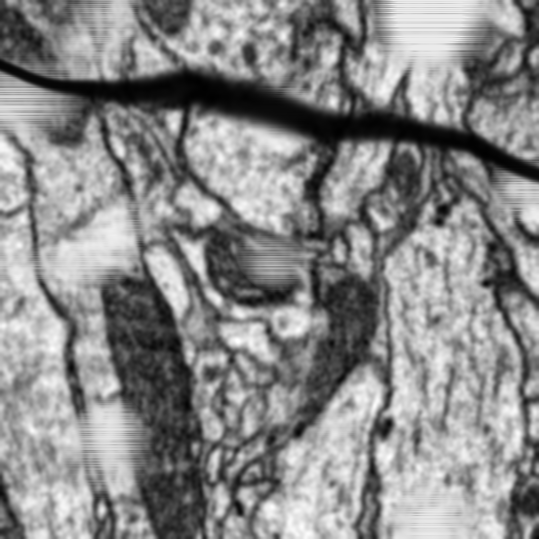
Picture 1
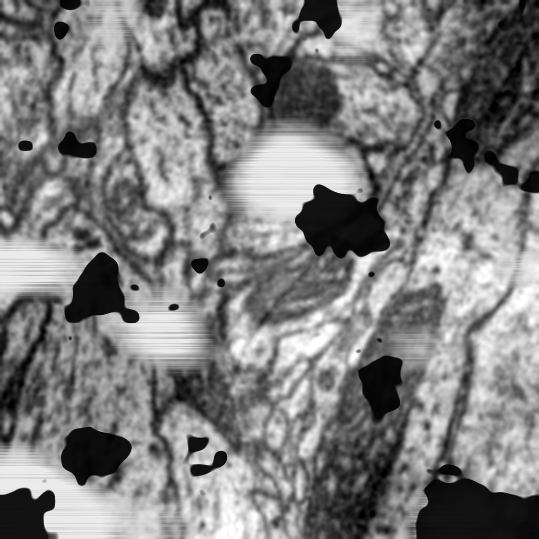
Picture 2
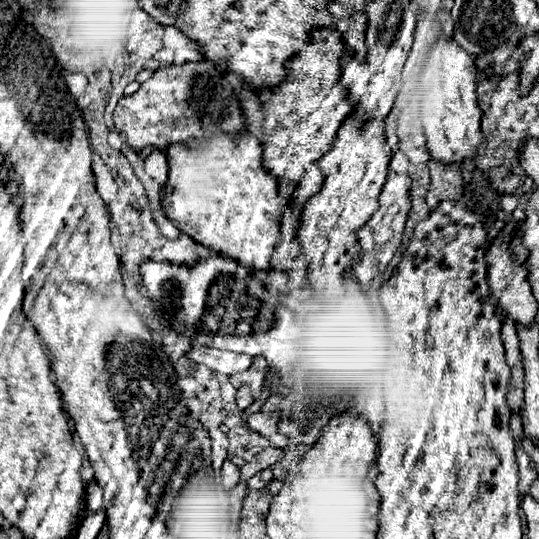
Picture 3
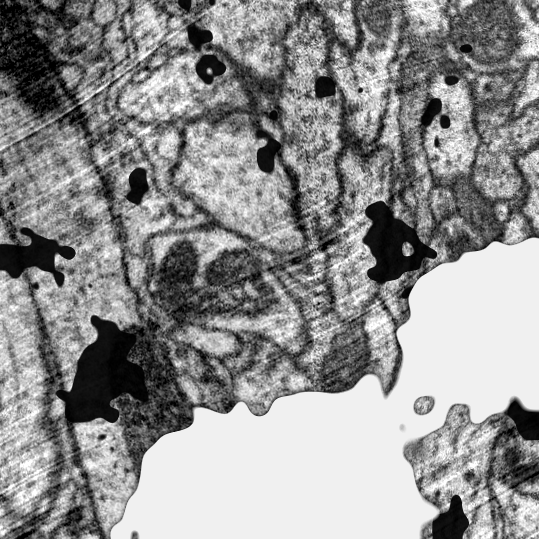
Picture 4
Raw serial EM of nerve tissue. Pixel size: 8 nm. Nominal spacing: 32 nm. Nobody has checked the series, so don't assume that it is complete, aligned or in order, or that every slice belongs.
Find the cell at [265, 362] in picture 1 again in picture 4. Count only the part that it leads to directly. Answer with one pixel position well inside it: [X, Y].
[218, 344]

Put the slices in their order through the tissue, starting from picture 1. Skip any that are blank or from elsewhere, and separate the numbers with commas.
1, 2, 3, 4

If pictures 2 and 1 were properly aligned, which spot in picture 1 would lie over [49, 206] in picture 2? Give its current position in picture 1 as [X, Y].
[468, 176]

